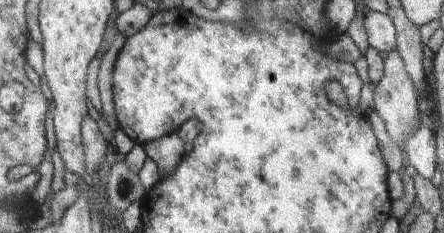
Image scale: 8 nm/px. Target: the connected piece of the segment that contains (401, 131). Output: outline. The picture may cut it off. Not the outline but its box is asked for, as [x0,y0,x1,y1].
[372,49,417,152]

